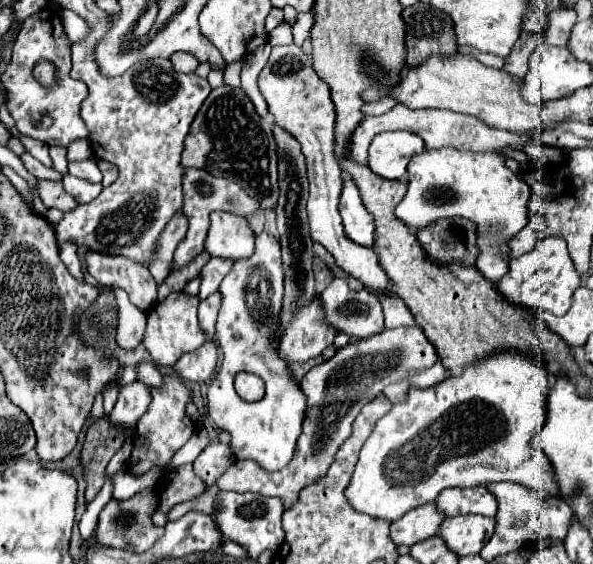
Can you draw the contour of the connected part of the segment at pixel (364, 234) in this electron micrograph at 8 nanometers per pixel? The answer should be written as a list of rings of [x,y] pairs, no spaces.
[[[346,178],[340,196],[340,216],[344,220],[344,234],[348,240],[366,248],[374,246],[374,220],[362,204],[356,184]]]

